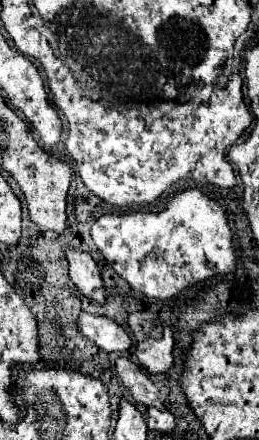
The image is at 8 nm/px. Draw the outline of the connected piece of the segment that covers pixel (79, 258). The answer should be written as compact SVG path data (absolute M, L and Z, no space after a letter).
M67 247L65 257L69 261L69 277L77 285L77 289L93 301L101 303L105 299L105 287L95 259L75 247Z

